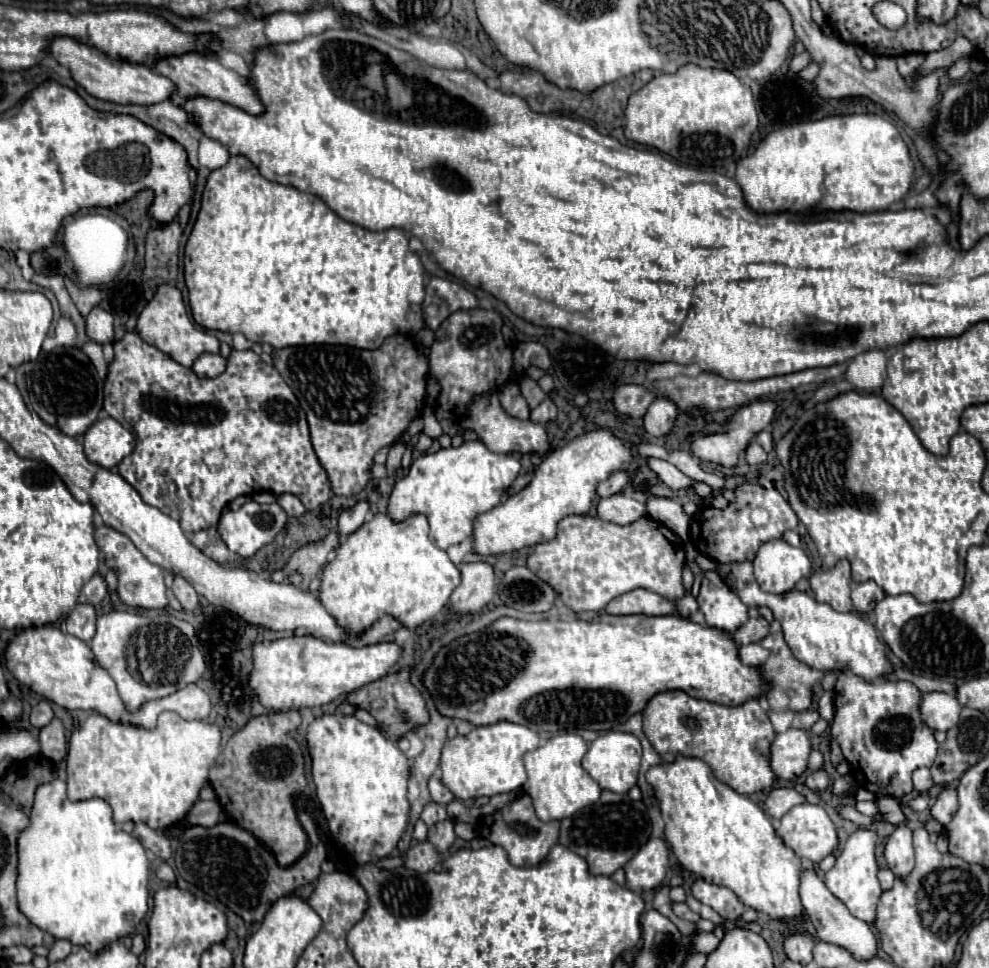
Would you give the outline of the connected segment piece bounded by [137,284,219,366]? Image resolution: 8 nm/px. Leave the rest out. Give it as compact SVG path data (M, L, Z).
M161 284L157 288L153 300L143 308L143 312L139 314L139 320L137 320L137 332L147 344L169 354L181 366L191 366L203 352L211 352L211 354L219 352L219 340L213 334L191 324L181 292L169 284Z

